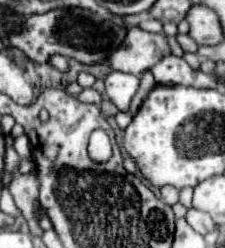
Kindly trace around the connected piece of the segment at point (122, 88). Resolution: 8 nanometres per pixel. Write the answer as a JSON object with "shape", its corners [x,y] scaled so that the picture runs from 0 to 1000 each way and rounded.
{"shape":[[[498,286],[471,310],[471,375],[507,407],[507,423],[551,456],[578,448],[569,431],[578,431],[587,391],[604,383],[613,351],[622,351],[622,310],[604,310],[604,302],[569,302],[569,294],[542,294],[542,286]]]}

